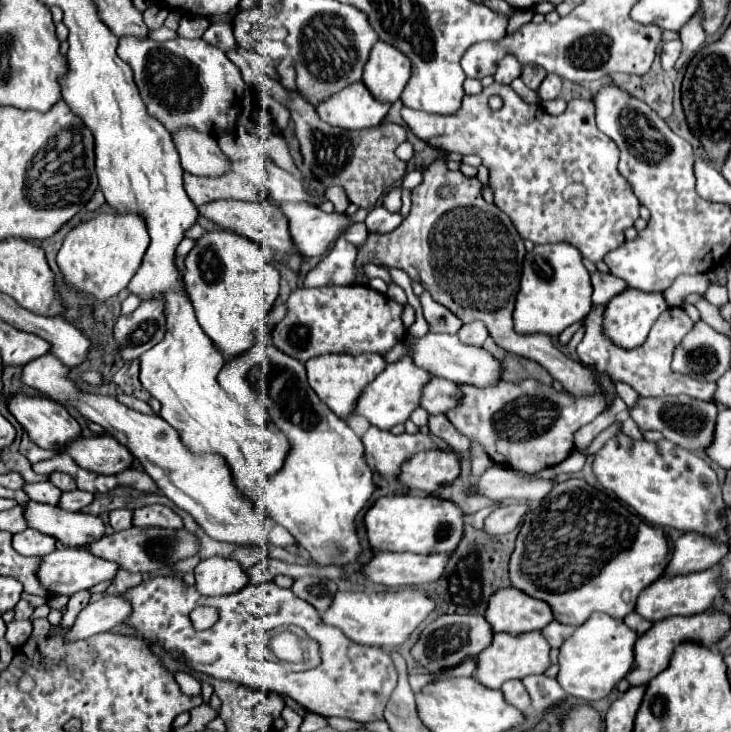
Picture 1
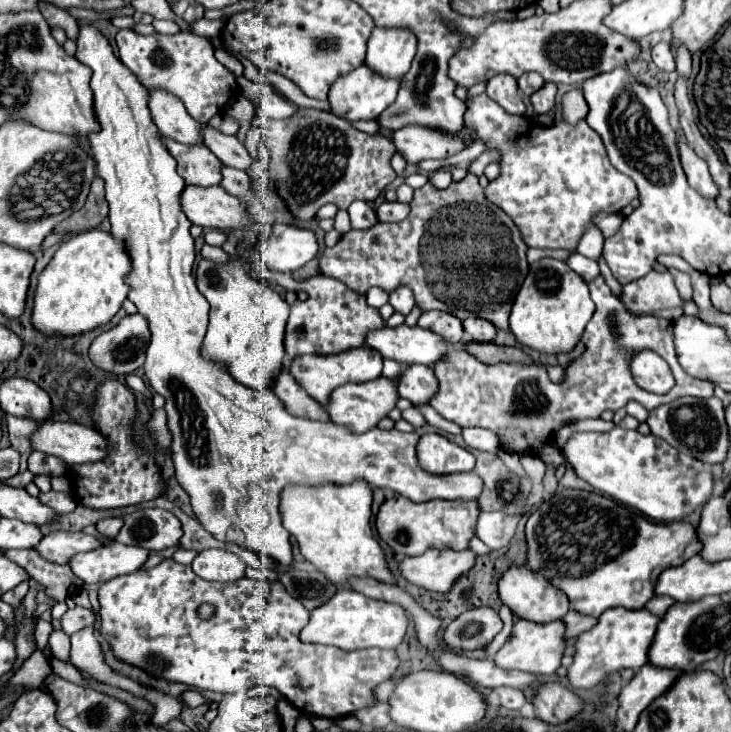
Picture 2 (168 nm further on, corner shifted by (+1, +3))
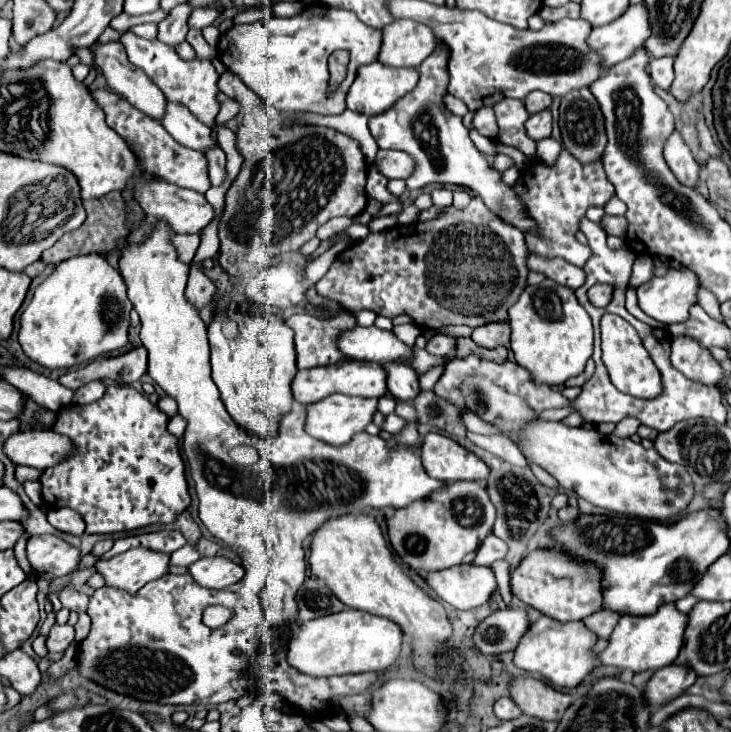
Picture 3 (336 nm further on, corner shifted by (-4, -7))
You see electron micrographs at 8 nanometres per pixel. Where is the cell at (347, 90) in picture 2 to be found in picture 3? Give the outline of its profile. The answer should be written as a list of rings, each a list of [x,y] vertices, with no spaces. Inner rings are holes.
[[[372,62],[362,68],[358,68],[358,76],[352,82],[348,94],[346,94],[346,108],[352,112],[360,112],[366,116],[380,116],[388,112],[406,92],[410,92],[418,84],[418,70],[396,70],[396,68],[386,68],[384,64]]]

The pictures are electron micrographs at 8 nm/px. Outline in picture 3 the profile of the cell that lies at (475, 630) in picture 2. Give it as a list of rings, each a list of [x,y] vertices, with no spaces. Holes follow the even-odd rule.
[[[516,608],[496,610],[476,626],[472,642],[474,648],[482,654],[502,654],[516,648],[526,628],[528,628],[528,618],[524,610]]]

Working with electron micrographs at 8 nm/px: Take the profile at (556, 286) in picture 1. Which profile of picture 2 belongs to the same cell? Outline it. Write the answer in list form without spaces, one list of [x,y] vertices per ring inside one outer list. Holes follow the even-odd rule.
[[[543,258],[531,266],[523,286],[515,296],[509,316],[509,330],[521,346],[527,346],[539,354],[557,356],[571,352],[577,346],[589,318],[593,316],[593,310],[595,304],[589,298],[585,280],[571,272],[565,262]]]

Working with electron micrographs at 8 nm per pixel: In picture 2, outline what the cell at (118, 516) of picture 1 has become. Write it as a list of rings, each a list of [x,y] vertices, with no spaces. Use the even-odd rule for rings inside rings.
[[[105,518],[105,520],[97,522],[97,530],[105,538],[115,538],[117,532],[121,530],[121,526],[123,526],[123,520],[121,518]]]

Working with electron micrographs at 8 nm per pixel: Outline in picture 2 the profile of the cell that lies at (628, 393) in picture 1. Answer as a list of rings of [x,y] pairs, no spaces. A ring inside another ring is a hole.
[[[629,402],[625,408],[627,408],[627,414],[633,416],[635,420],[639,420],[639,422],[645,422],[647,416],[649,416],[649,412],[645,412],[645,408],[641,404],[637,404],[637,402]]]

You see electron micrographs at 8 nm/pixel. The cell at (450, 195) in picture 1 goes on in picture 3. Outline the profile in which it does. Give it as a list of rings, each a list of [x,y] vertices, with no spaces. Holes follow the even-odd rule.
[[[472,196],[472,202],[464,210],[448,206],[436,220],[394,226],[354,242],[336,256],[330,270],[318,280],[316,290],[350,312],[366,308],[388,318],[410,314],[418,326],[430,330],[438,330],[446,324],[466,324],[476,328],[508,320],[510,306],[518,302],[520,294],[528,286],[528,272],[528,248],[524,234],[488,210],[480,196]]]

